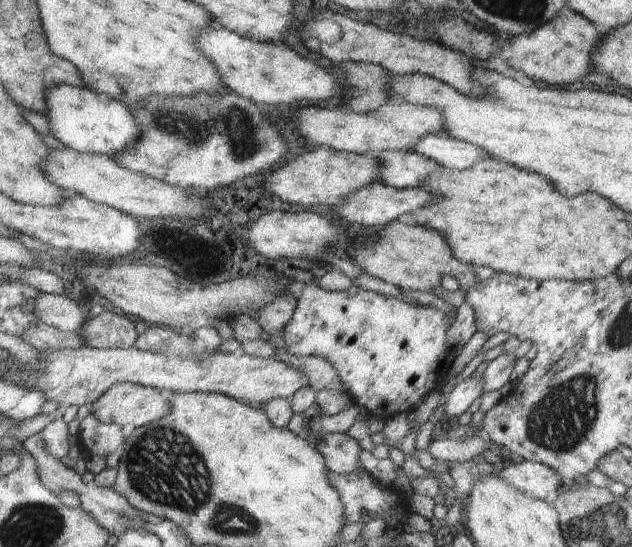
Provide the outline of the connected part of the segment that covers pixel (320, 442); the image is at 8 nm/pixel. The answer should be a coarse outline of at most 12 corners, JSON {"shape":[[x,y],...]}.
{"shape":[[345,433],[314,441],[329,471],[355,472],[361,446]]}

